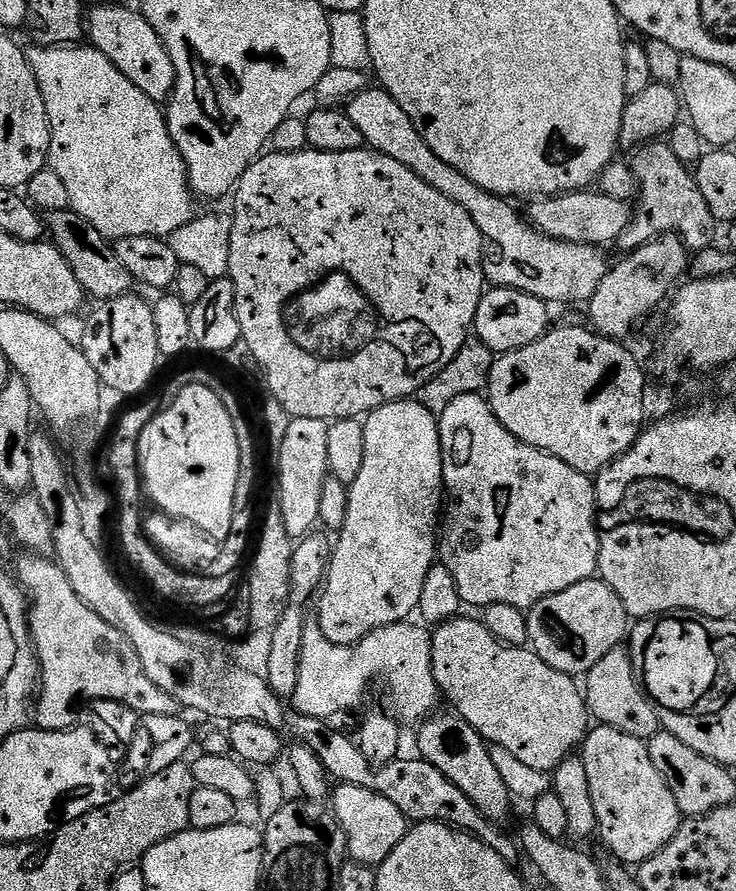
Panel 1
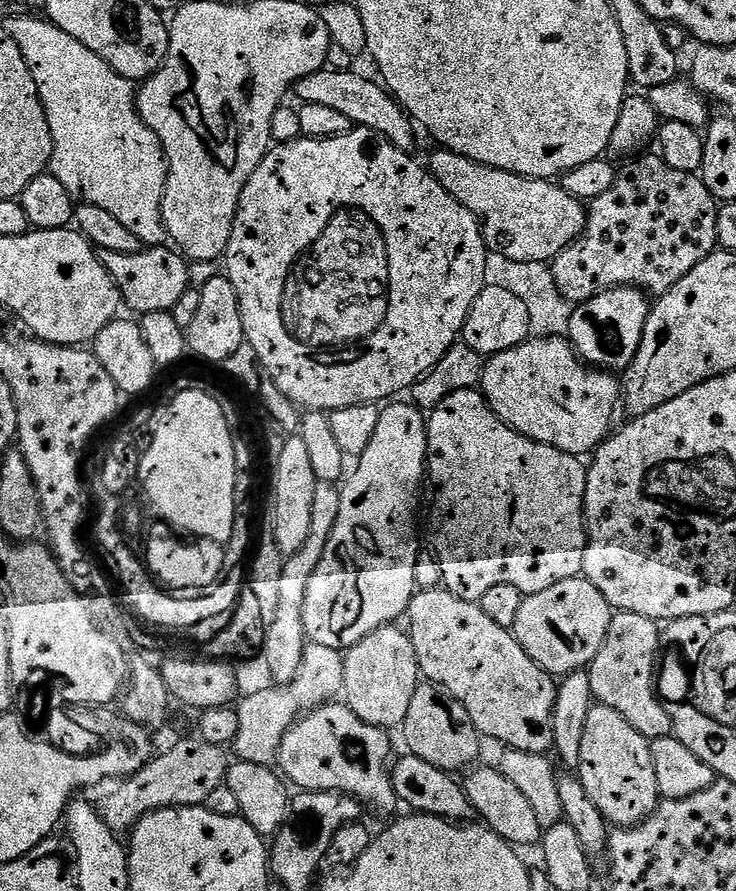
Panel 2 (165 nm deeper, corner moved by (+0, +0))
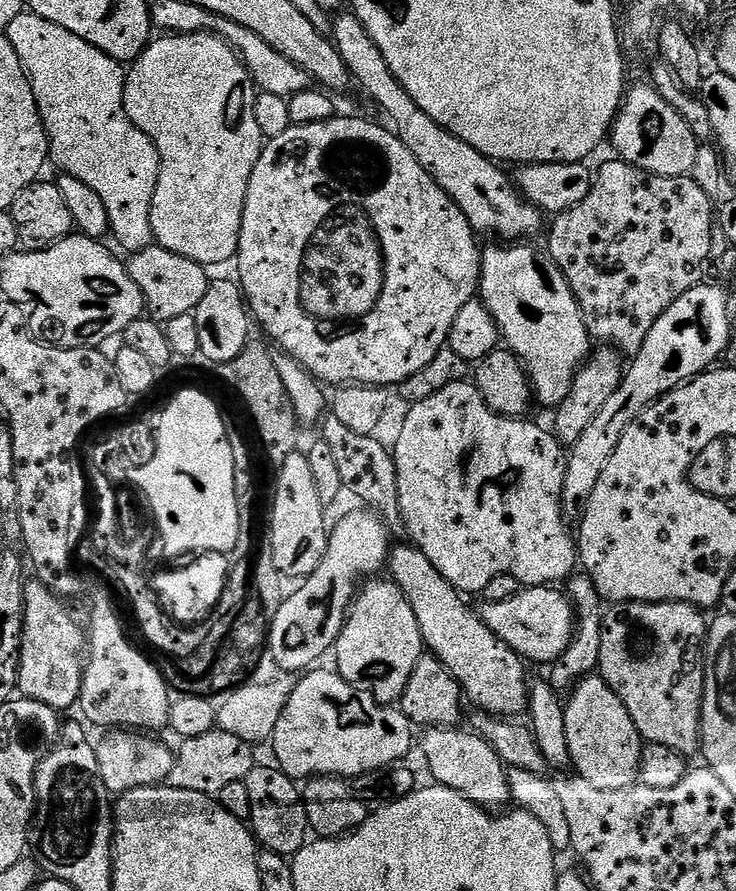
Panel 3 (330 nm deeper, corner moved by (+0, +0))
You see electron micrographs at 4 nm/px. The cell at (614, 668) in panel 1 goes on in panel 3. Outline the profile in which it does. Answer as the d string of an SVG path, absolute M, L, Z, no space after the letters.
M612 604L609 609L609 612L607 609L602 616L604 629L602 630L602 654L600 655L600 667L598 669L599 675L603 676L610 686L610 690L614 690L614 694L618 694L618 698L622 698L622 706L626 706L630 718L634 718L634 726L638 730L641 740L658 746L670 746L670 750L680 752L685 758L692 758L692 755L697 755L700 746L700 710L702 706L701 698L704 696L704 665L702 657L708 634L705 613L701 609L695 608L693 604Z

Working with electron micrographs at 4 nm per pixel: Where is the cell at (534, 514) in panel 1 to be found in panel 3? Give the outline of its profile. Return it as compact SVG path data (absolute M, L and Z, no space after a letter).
M467 379L438 390L425 401L413 404L407 410L409 412L400 424L400 433L396 436L396 448L394 447L398 502L401 504L402 518L408 527L407 539L418 550L422 550L426 558L430 558L430 566L434 566L434 570L438 570L438 574L442 574L442 578L446 578L446 582L454 585L461 594L483 593L492 579L499 576L518 578L522 586L556 586L567 581L578 568L578 544L573 533L572 536L568 533L569 525L566 523L562 506L562 482L566 482L566 452L555 435L549 429L547 432L546 429L531 424L528 418L499 416L498 413L490 411L480 389Z

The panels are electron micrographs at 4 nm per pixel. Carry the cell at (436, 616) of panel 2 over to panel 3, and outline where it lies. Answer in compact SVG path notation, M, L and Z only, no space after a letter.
M400 542L395 545L388 553L387 571L390 573L390 579L393 584L397 584L414 614L418 618L420 627L420 636L424 639L424 647L431 655L443 662L446 670L454 674L454 678L460 683L460 691L466 697L467 703L472 704L481 713L498 716L501 718L516 718L528 707L528 690L530 680L524 677L525 661L514 651L505 640L500 640L493 632L480 621L479 615L475 611L464 605L465 597L457 592L456 587L434 566L430 566L430 558L422 554L415 546L408 542Z

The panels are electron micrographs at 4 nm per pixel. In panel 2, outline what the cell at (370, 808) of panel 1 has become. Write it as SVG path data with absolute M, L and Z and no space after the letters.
M347 703L322 704L301 716L284 733L278 753L278 768L289 781L292 779L297 784L297 789L306 792L343 792L367 807L368 804L372 808L397 807L388 760L392 752L388 736L385 729L367 724L355 716Z

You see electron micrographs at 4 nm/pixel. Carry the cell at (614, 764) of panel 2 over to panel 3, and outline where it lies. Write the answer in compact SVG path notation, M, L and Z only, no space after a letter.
M585 676L571 689L564 705L566 742L570 742L571 767L598 790L622 790L637 783L645 741L634 726L634 718L622 706L622 698L610 690L603 676Z

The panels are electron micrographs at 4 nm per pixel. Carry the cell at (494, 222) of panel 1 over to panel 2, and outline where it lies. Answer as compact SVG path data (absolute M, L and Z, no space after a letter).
M315 72L296 84L294 96L297 96L300 104L330 106L333 110L346 114L346 118L350 118L354 126L369 128L382 134L396 148L411 149L413 121L395 99L375 79L373 80L367 80L356 72Z

